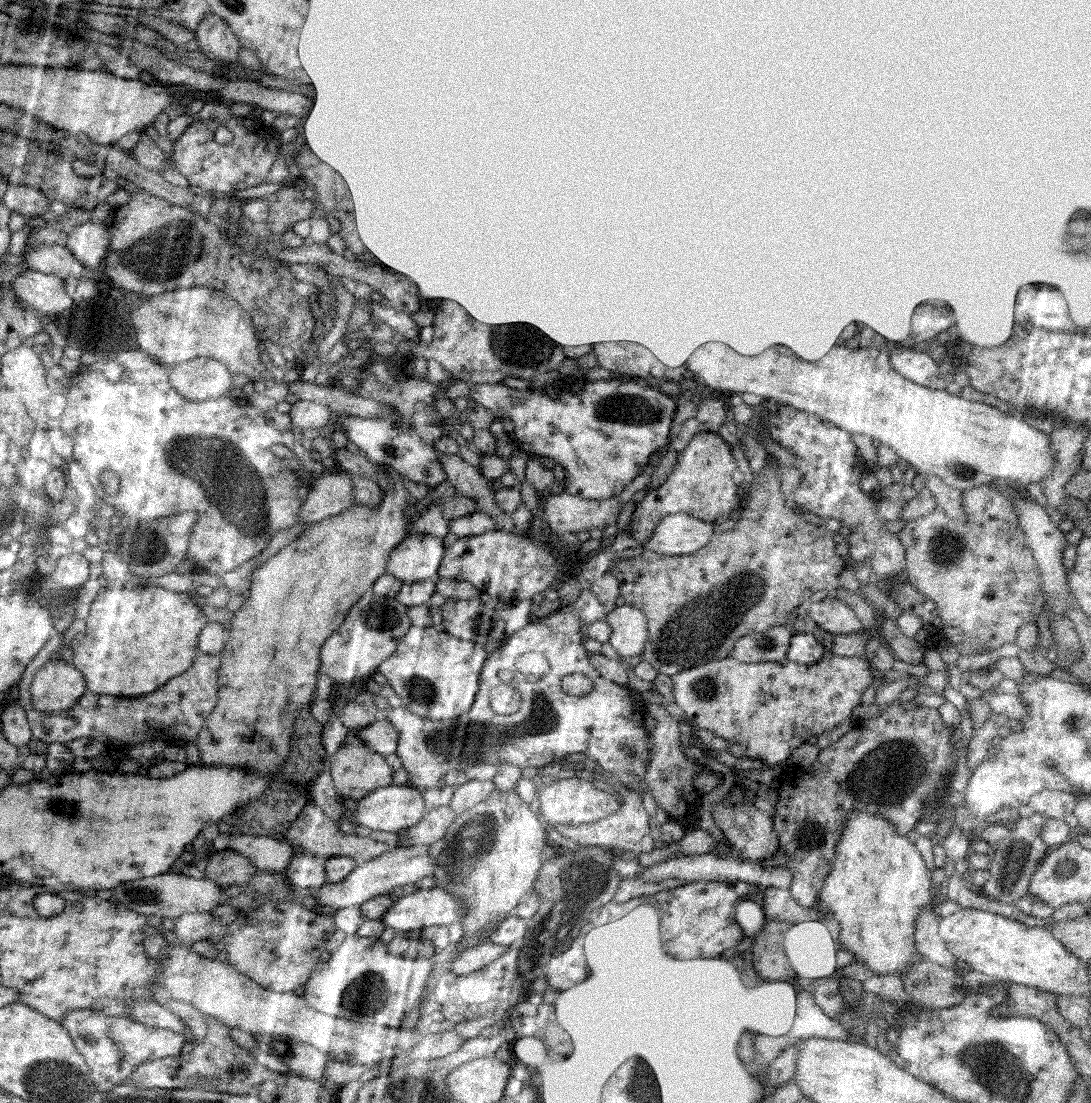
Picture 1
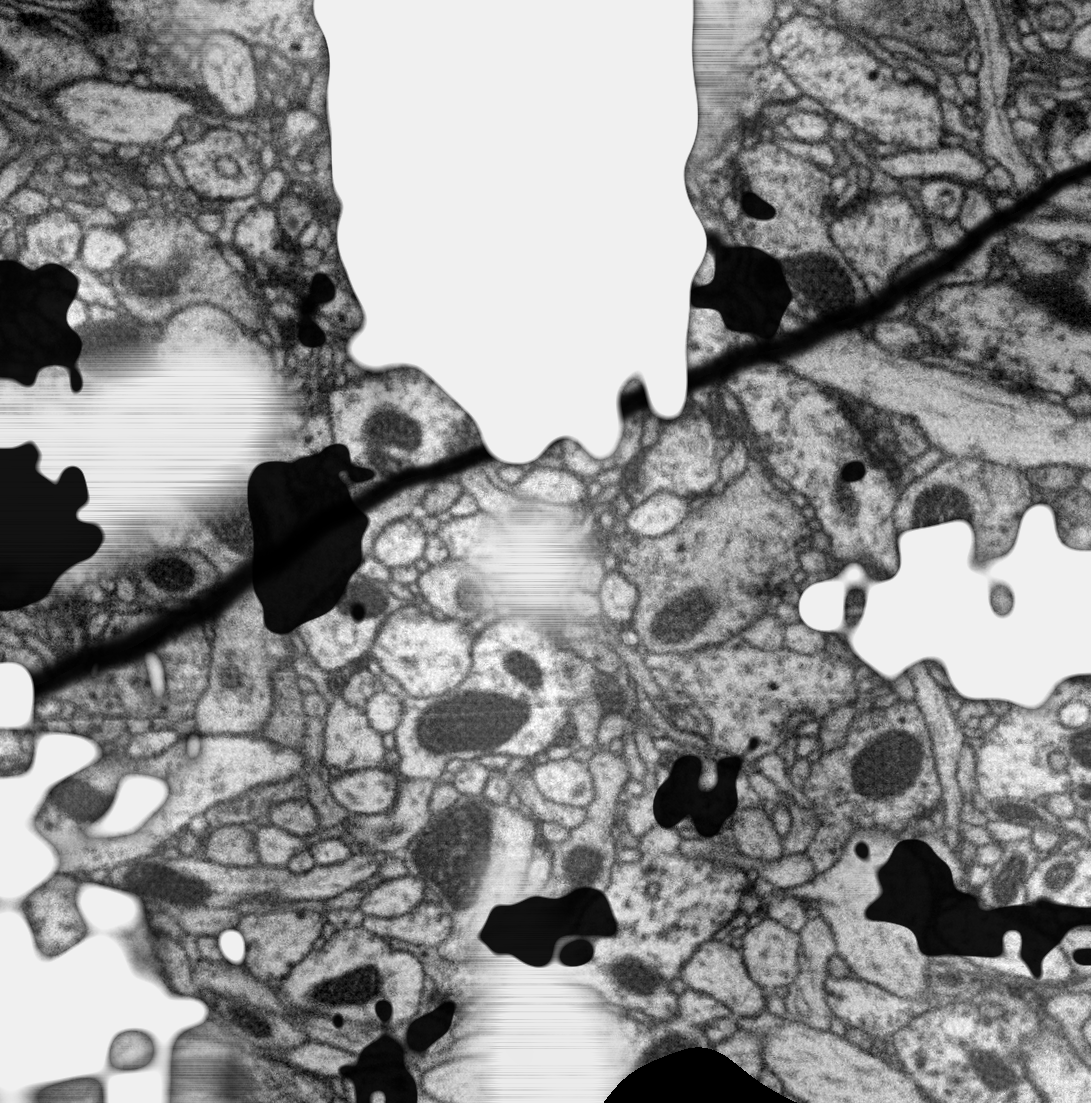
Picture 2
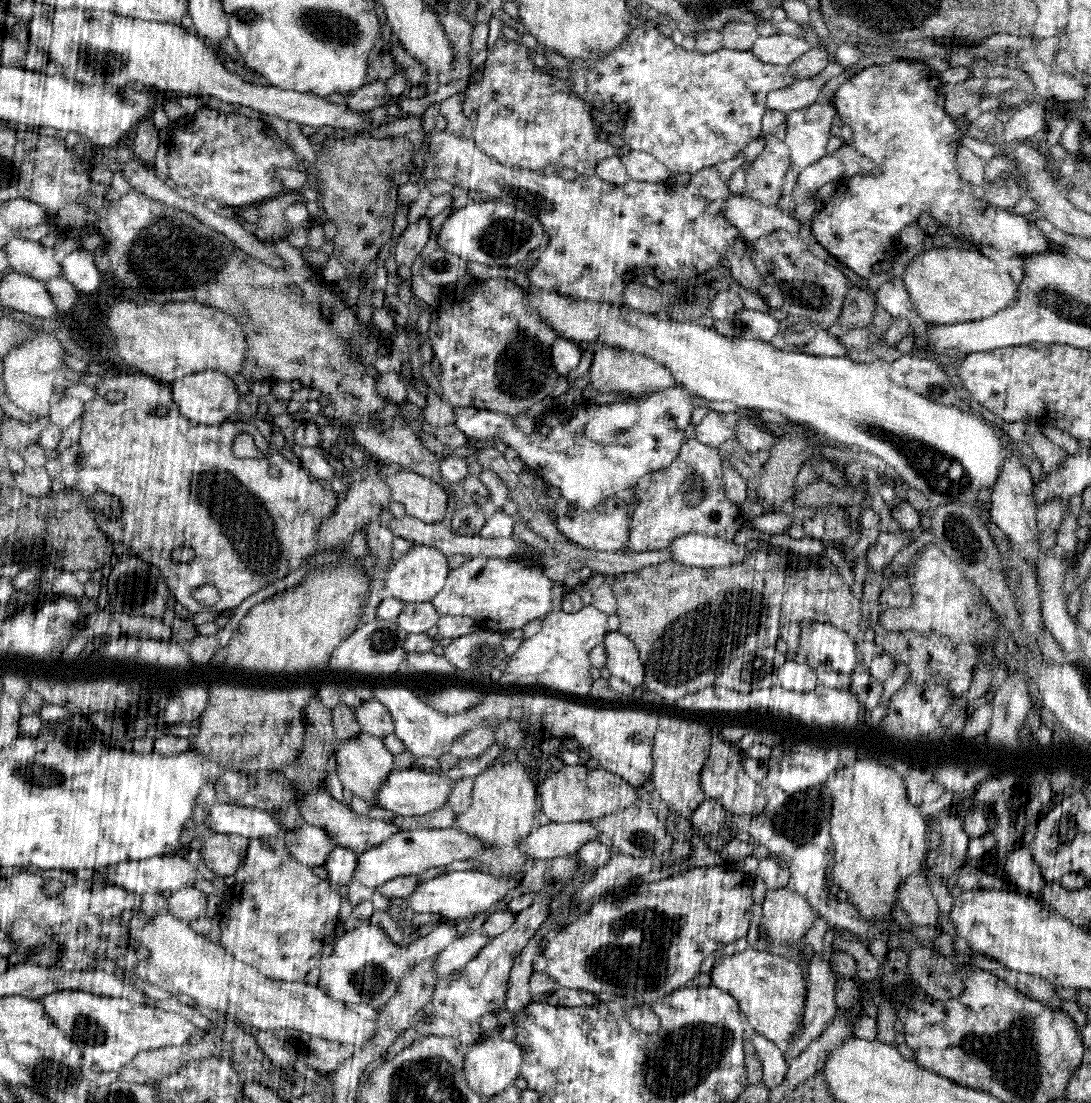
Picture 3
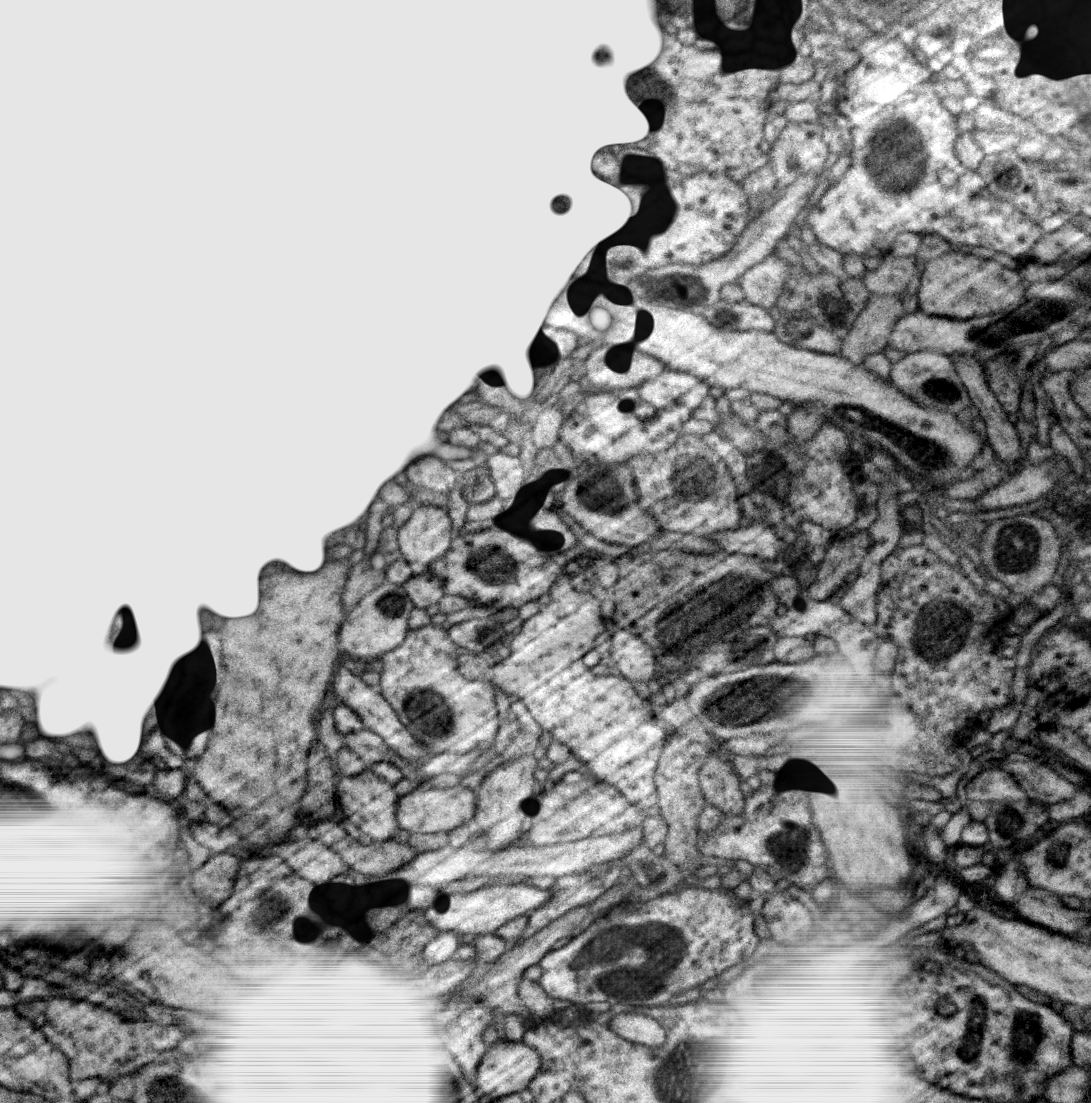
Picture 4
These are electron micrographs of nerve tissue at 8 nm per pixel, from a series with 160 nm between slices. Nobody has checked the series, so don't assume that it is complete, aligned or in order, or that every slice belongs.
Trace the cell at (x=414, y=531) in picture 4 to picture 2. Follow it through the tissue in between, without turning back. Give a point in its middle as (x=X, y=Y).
(x=405, y=542)

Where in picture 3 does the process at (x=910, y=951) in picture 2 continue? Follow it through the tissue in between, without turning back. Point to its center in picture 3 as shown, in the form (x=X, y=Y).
(x=877, y=842)

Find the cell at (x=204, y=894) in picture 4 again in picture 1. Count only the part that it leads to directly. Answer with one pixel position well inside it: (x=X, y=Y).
(x=228, y=869)

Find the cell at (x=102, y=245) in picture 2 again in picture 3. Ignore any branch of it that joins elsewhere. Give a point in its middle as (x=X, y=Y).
(x=80, y=267)

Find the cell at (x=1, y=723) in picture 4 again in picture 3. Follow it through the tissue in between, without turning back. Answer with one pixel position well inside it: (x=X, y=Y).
(x=8, y=731)

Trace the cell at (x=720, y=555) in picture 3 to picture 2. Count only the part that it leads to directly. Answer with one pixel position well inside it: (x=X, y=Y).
(x=663, y=513)

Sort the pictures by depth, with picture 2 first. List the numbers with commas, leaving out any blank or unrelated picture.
2, 1, 3, 4

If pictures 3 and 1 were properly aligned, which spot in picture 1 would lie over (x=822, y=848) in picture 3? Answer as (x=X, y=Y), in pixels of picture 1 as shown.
(x=820, y=871)

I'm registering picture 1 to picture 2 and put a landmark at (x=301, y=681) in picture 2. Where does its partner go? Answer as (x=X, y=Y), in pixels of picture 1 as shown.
(x=311, y=703)

